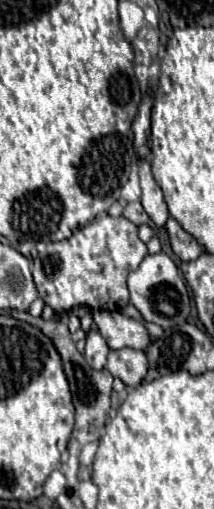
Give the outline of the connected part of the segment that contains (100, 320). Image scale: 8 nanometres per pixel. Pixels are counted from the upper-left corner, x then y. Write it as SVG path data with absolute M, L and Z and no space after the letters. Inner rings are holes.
M93 311L93 319L99 327L99 333L105 337L109 349L129 347L145 351L151 345L151 337L141 321L123 317L117 311Z

